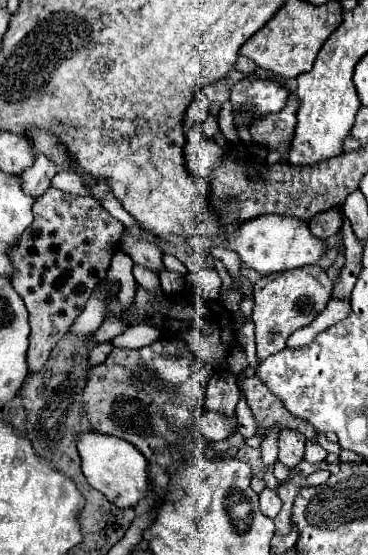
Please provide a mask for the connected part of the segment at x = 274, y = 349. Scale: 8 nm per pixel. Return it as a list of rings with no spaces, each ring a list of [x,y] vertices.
[[[304,266],[304,270],[288,270],[266,274],[254,284],[254,314],[256,324],[256,356],[266,360],[272,354],[278,354],[286,348],[286,338],[310,324],[328,304],[332,296],[332,282],[320,266]]]

